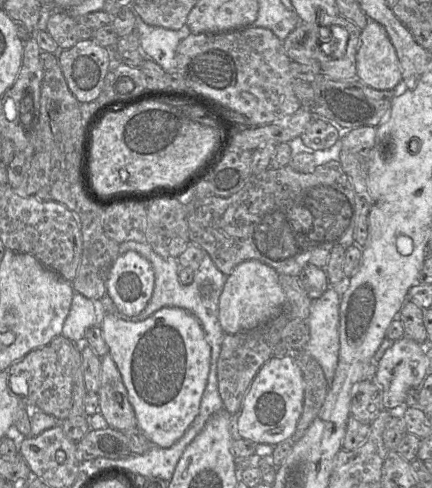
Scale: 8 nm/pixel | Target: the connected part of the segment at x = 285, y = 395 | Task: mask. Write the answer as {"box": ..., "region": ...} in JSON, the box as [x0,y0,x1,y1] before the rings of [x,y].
{"box":[238,356,304,446],"region":[[[289,356],[271,357],[258,371],[246,392],[238,418],[241,438],[272,446],[291,438],[303,410],[304,379],[300,367]]]}

